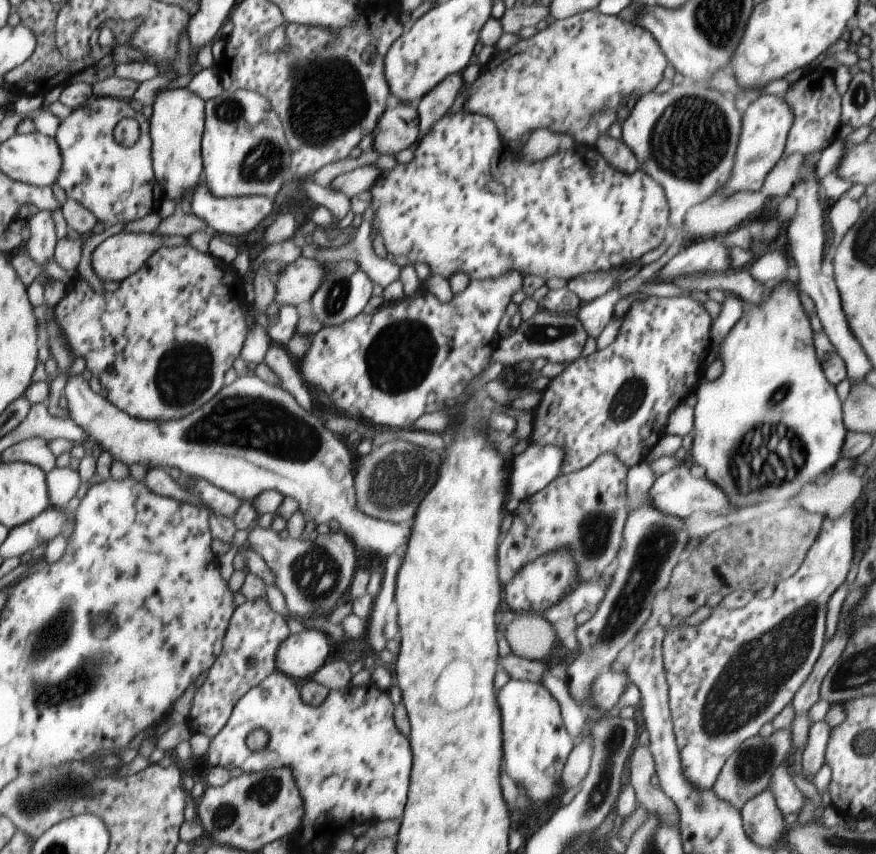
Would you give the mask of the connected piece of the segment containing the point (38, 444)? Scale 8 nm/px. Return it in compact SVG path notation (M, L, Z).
M31 438L30 440L25 440L20 442L20 444L15 444L3 452L2 461L3 462L27 462L30 464L35 464L44 468L46 472L52 472L58 464L59 456L54 454L54 450L50 448L50 444L44 438Z

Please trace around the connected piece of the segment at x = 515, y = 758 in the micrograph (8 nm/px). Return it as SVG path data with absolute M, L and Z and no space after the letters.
M508 680L496 691L496 700L499 701L500 716L503 716L506 774L526 790L532 807L540 808L554 800L554 794L562 784L568 755L574 748L574 738L563 720L562 706L543 684L528 680Z

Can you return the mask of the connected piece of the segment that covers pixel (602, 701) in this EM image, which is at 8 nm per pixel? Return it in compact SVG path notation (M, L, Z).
M608 670L594 682L592 699L599 708L609 711L615 708L631 681L627 672Z

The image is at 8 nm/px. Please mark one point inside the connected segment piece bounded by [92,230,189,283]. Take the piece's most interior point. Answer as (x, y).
(120, 256)

